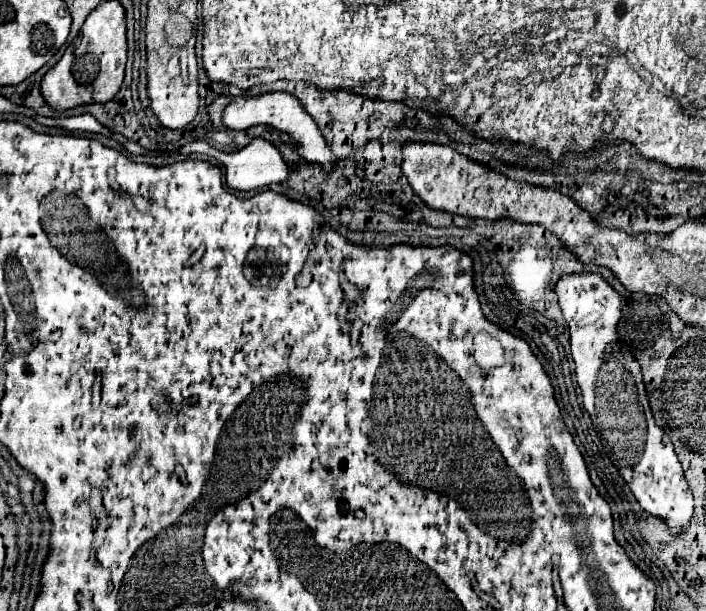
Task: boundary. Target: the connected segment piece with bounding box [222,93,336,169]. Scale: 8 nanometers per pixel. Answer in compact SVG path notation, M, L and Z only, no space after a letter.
M264 93L264 95L256 95L256 97L238 95L226 105L226 109L222 113L222 123L224 123L224 127L234 129L234 131L244 131L244 129L248 129L252 125L260 125L260 123L272 125L272 127L288 133L294 139L294 143L298 145L300 157L306 159L308 163L320 163L320 165L324 165L324 169L332 169L332 165L336 163L336 157L332 155L330 147L326 145L324 137L320 135L320 129L316 127L314 119L308 113L304 113L302 103L294 95L288 95L288 93Z

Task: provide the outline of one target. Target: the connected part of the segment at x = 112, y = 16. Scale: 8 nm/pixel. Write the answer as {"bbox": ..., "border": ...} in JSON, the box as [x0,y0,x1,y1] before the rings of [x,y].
{"bbox":[40,1,126,111],"border":[[[104,1],[88,15],[78,41],[66,49],[62,61],[44,75],[40,89],[46,103],[56,111],[66,111],[86,103],[110,101],[124,81],[126,53],[126,11],[120,1]]]}

